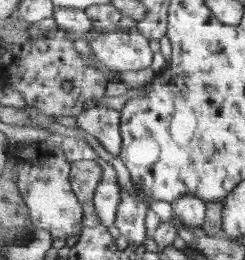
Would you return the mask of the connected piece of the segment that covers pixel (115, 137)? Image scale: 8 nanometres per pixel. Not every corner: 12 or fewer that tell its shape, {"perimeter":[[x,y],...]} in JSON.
{"perimeter":[[105,105],[87,109],[76,125],[121,158],[122,113]]}

